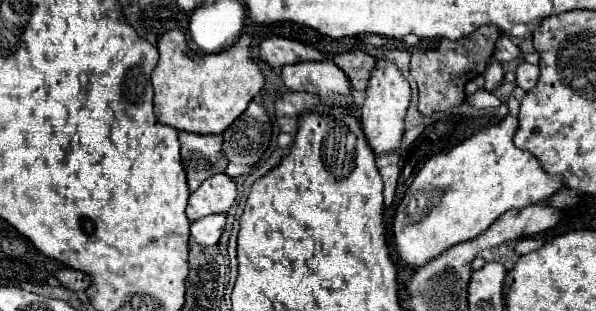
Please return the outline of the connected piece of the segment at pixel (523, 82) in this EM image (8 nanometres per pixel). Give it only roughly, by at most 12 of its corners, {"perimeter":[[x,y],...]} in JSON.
{"perimeter":[[521,61],[515,69],[517,85],[533,89],[539,67]]}

